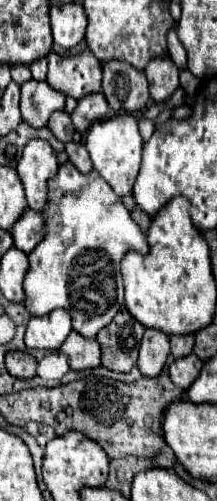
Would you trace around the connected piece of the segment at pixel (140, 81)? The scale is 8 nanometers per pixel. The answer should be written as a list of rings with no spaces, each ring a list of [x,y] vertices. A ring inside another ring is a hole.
[[[125,62],[103,64],[103,94],[113,112],[137,112],[149,100],[149,82],[143,72]]]

